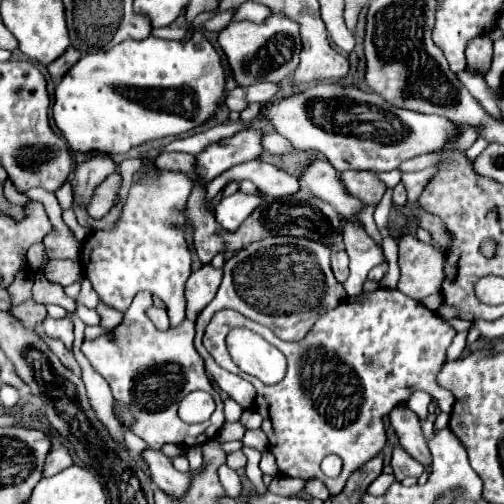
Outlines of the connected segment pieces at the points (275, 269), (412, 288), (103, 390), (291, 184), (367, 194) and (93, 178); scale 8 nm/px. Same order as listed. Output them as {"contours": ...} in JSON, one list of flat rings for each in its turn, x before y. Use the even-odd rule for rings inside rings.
{"contours":[[[266,237,240,249,224,263,222,285,216,297,208,303,208,307,202,309,200,317,196,319,194,345,206,363,208,375,224,393,228,393,236,403,240,403,242,409,250,407,250,399,254,399,256,389,242,377,222,371,220,365,212,359,212,355,202,349,202,333,208,321,220,309,234,309,244,317,270,327,276,333,276,337,284,341,302,341,306,333,312,329,312,325,328,309,334,309,336,305,340,305,340,301,346,299,344,287,332,275,330,253,330,245,306,237],[260,305,266,305,266,309,262,309]],[[406,233,400,237,400,271,398,289,422,301,428,295,440,293,444,281,444,255]],[[68,312,67,317,74,321,74,333,76,333,76,339,74,339,74,355,82,367,82,381,86,385,86,393,88,393,88,399,90,399,90,405,94,409,94,413,98,415,98,419,108,427,108,431,112,433,112,437,124,445,124,429,122,425,112,417,112,403,114,403,114,397,108,389,108,383,92,369,92,365,86,361,86,357,82,355,80,351,80,345,84,341,84,323,76,317,74,312]],[[256,159,256,161,248,161,244,165,236,165,232,169,228,169,228,173,222,173,214,181,210,181,206,185,208,199,212,199,228,181,242,181,242,179,250,179,267,197,276,197,276,199,284,199,284,197,300,191,300,183,296,177,276,169,270,163]],[[350,169,340,173,340,179,344,181,344,187,348,187,348,191,354,197,360,197,366,205,376,205,386,191,386,185,378,179,378,173,372,171]],[[96,155,84,161,82,165,78,165,76,175,70,181,72,193,74,193,74,205,86,209,94,195,94,189,114,171,116,171,116,165,108,155]]]}

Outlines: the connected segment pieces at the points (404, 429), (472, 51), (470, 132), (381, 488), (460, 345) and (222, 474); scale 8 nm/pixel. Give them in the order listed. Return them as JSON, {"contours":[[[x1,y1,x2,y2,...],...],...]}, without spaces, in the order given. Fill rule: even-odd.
{"contours":[[[396,406,389,414,390,425,398,439,400,445,422,465,432,463,432,455,428,449,428,441,422,433,422,424,417,415,408,407]],[[488,35,474,37,466,47,466,61,468,67,476,69,478,73,488,73,492,63,492,39]],[[464,129,464,133,460,135,460,139,456,141,456,149,460,151,466,151,474,141,478,139,478,133,474,129]],[[382,473,382,475,368,487,368,493,380,497,380,495,384,495,384,493,388,491,388,487,390,487,392,483,396,483,396,477,394,477,394,475,388,475,388,473]],[[458,333,452,341,452,345,448,347,448,361,458,359,466,347,466,333]],[[225,463,219,467,218,476,223,488,229,497,237,499,242,496,242,484,236,471,230,469]]]}

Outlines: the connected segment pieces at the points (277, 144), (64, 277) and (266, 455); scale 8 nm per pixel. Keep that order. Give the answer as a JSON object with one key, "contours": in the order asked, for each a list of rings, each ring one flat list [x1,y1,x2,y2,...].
{"contours":[[[264,127,264,147,270,151,270,153,278,153,278,155,284,155,284,153,290,153,294,151,294,145,290,145,290,141,286,137,280,137,276,131,270,131]],[[54,261,54,263,48,263,44,275,48,281,66,287,82,277,82,267,80,263,74,263,74,261]],[[265,451,262,453,259,467,263,472,263,474,276,476,278,475,277,471,279,473,279,469,277,467,275,457,270,451]]]}

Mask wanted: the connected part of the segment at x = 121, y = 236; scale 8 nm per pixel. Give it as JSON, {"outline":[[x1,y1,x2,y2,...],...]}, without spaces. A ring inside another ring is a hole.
{"outline":[[156,169,142,171,136,175,136,181,130,187,130,195,116,229,94,231,92,235,88,235,82,249,84,275,92,281,94,291,104,303,112,305,118,311,126,311,138,291,150,291,166,303,171,327,184,321,184,281,190,277,190,253,180,225,184,225,184,205,188,201,192,185,194,183,180,173,158,173]]}

